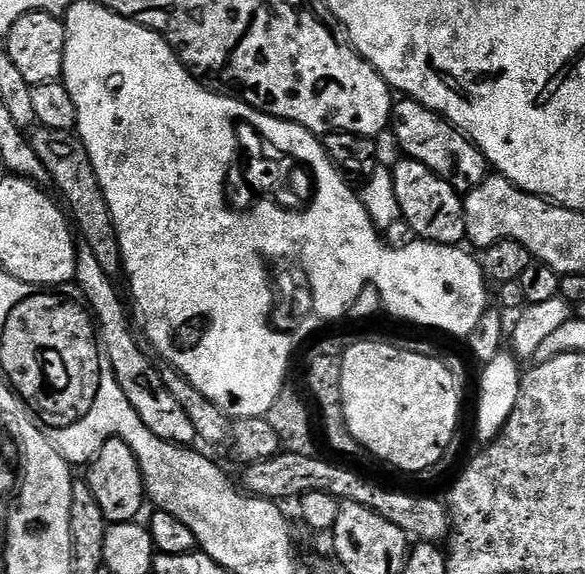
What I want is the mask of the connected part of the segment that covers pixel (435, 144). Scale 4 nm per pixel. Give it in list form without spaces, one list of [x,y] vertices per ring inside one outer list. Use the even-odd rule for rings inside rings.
[[[402,96],[395,101],[394,107],[390,109],[388,130],[389,133],[394,133],[405,157],[420,160],[424,168],[432,168],[432,172],[436,172],[436,176],[440,176],[440,180],[447,182],[453,190],[469,192],[472,188],[484,184],[484,180],[491,173],[490,163],[461,130],[456,129],[436,111],[424,108],[424,104],[414,98]]]

